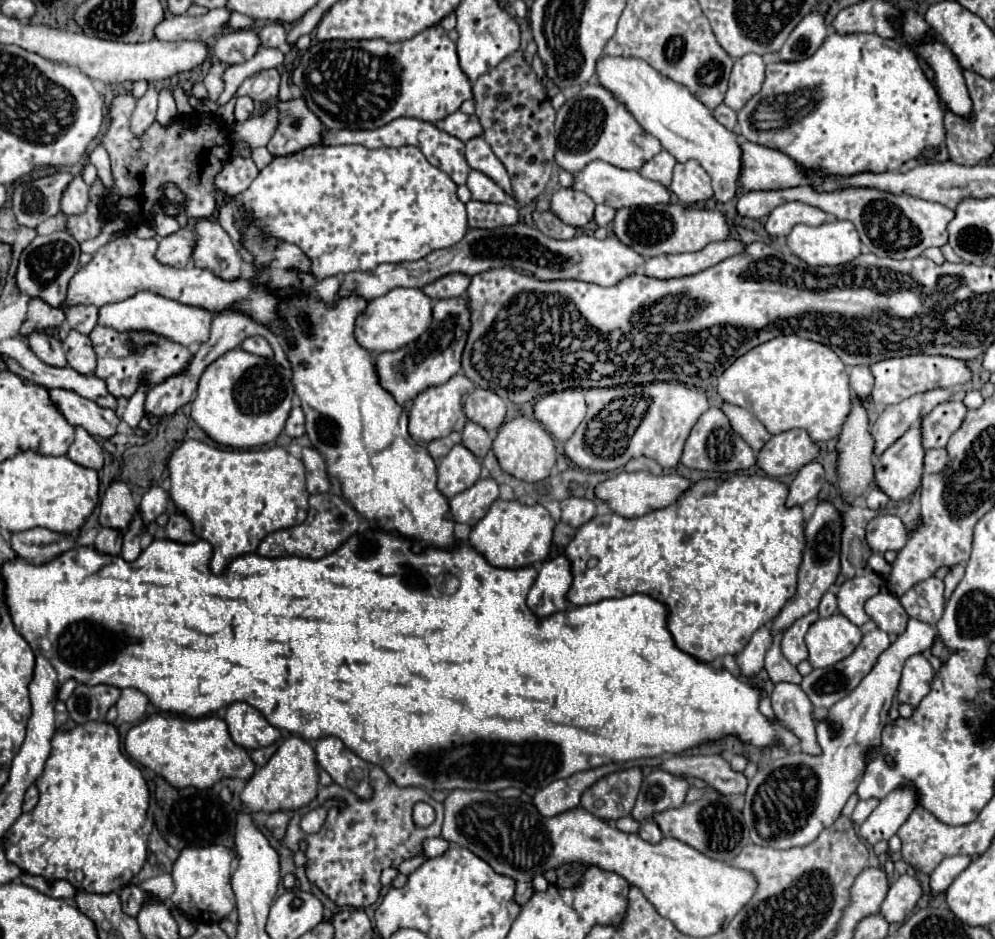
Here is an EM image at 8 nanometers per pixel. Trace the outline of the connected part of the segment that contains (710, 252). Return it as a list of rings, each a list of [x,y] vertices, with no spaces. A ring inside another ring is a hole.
[[[734,239],[710,243],[702,251],[696,253],[684,253],[684,255],[658,255],[644,263],[642,273],[654,279],[676,279],[676,277],[688,277],[696,275],[736,253],[740,253],[744,245]]]

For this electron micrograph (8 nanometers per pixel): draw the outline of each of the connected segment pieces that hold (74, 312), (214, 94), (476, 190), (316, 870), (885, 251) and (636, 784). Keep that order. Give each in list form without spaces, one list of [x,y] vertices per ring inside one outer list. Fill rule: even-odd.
[[[80,305],[80,307],[70,307],[66,311],[66,321],[70,323],[72,329],[80,331],[80,333],[90,333],[96,327],[98,321],[98,307],[94,305]]]
[[[214,63],[212,69],[208,71],[208,75],[204,77],[204,85],[208,89],[208,101],[216,101],[224,89],[224,81],[222,81],[222,73],[224,73],[226,65],[224,63]]]
[[[470,171],[466,185],[472,191],[472,199],[476,199],[476,201],[490,201],[490,203],[506,201],[504,189],[500,189],[490,177],[486,177],[480,171]]]
[[[380,767],[370,769],[370,783],[374,787],[374,797],[370,801],[362,801],[352,791],[342,789],[340,785],[332,783],[328,787],[320,787],[318,797],[308,805],[298,809],[290,823],[288,833],[282,841],[284,847],[290,851],[298,851],[302,847],[306,853],[306,877],[336,905],[340,907],[370,907],[380,897],[380,873],[386,867],[398,867],[402,861],[422,855],[422,843],[430,837],[440,837],[442,821],[444,821],[444,805],[434,801],[424,789],[420,787],[398,787]],[[328,799],[342,799],[344,807],[330,807],[326,821],[318,833],[304,833],[300,829],[300,819],[326,803]],[[418,801],[426,801],[436,811],[436,821],[430,827],[416,827],[412,821],[412,807]]]
[[[790,187],[790,189],[780,189],[780,191],[746,191],[740,199],[738,199],[738,215],[742,217],[750,217],[750,219],[762,219],[766,215],[770,215],[778,205],[788,203],[788,201],[796,201],[800,199],[802,203],[820,207],[822,211],[826,211],[828,215],[834,215],[836,219],[846,219],[852,221],[858,229],[860,241],[868,247],[870,253],[880,255],[880,257],[892,257],[892,259],[914,259],[920,257],[924,253],[924,249],[928,247],[944,247],[948,243],[948,223],[954,219],[954,211],[940,205],[940,203],[930,203],[930,201],[922,201],[910,195],[890,195],[886,191],[878,191],[878,189],[844,189],[844,191],[834,191],[834,193],[816,193],[812,187]]]
[[[630,767],[598,779],[582,795],[582,807],[600,819],[630,815],[642,785],[642,769]]]

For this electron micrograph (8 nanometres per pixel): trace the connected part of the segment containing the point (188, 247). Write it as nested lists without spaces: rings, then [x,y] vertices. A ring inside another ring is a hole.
[[[180,228],[174,235],[158,241],[156,259],[170,267],[186,267],[192,261],[196,236],[192,228]]]

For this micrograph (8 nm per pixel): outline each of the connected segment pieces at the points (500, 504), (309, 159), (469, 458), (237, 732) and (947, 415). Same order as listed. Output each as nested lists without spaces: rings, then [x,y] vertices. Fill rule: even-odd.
[[[494,501],[486,517],[472,527],[470,545],[486,557],[494,567],[524,567],[544,561],[552,545],[554,521],[546,507],[542,505],[522,505],[518,501]]]
[[[316,145],[316,147],[306,147],[294,155],[274,157],[274,161],[268,167],[264,167],[260,171],[260,175],[254,179],[254,183],[244,193],[240,193],[234,201],[244,203],[248,209],[252,209],[252,213],[258,221],[256,225],[264,227],[268,231],[268,235],[272,235],[280,241],[288,241],[288,243],[298,245],[312,259],[312,273],[316,275],[316,279],[326,279],[326,277],[340,275],[340,273],[346,275],[352,271],[372,271],[382,263],[416,261],[416,259],[422,259],[424,255],[428,255],[436,249],[448,249],[448,247],[456,245],[468,231],[466,209],[464,209],[464,203],[456,197],[456,183],[450,179],[448,173],[430,165],[418,147],[410,147],[410,145],[398,147],[398,149],[394,149],[394,147],[366,149],[362,145]]]
[[[456,445],[438,465],[438,491],[448,499],[466,491],[480,479],[480,461],[464,447]]]
[[[232,703],[224,717],[230,737],[236,745],[254,751],[280,739],[280,729],[272,727],[266,717],[248,703]]]
[[[946,401],[938,405],[932,413],[928,413],[922,421],[922,435],[924,435],[924,447],[946,447],[950,435],[960,429],[968,409],[964,403]]]

